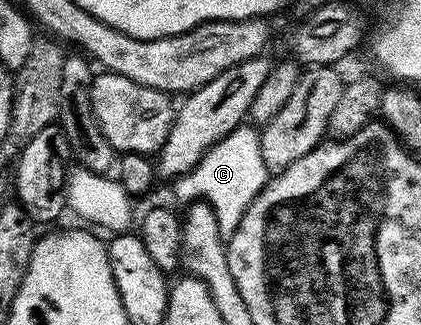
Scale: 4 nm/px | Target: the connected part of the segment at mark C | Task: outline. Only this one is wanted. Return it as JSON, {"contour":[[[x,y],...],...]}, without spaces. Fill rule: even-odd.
{"contour":[[[244,123],[229,135],[219,140],[207,153],[204,153],[197,167],[176,178],[176,195],[183,203],[204,200],[214,207],[218,229],[223,239],[231,238],[237,229],[249,203],[260,193],[269,180],[269,174],[261,156],[260,132],[250,124]]]}

